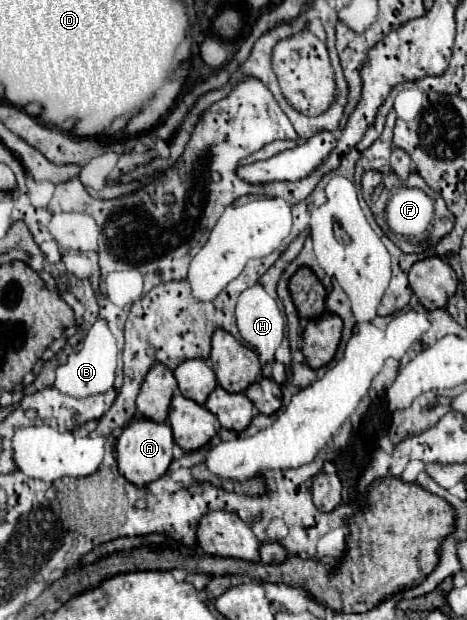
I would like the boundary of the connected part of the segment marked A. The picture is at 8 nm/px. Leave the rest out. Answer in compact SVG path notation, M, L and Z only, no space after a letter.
M134 418L126 428L122 428L120 438L116 440L116 460L118 470L124 474L126 480L130 480L136 486L146 486L160 476L166 474L170 462L172 462L172 428L170 424L158 424L148 418Z

